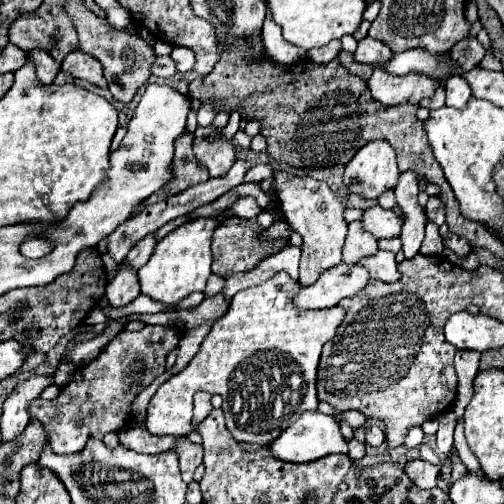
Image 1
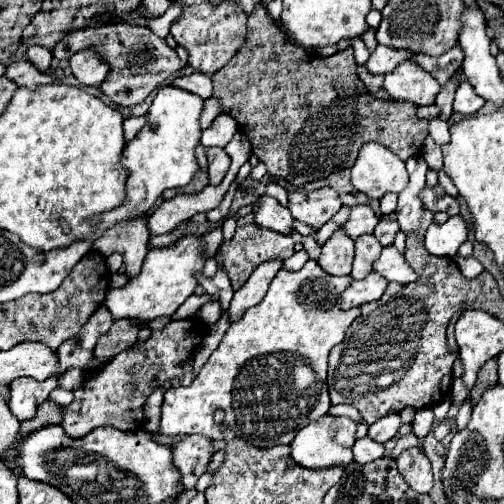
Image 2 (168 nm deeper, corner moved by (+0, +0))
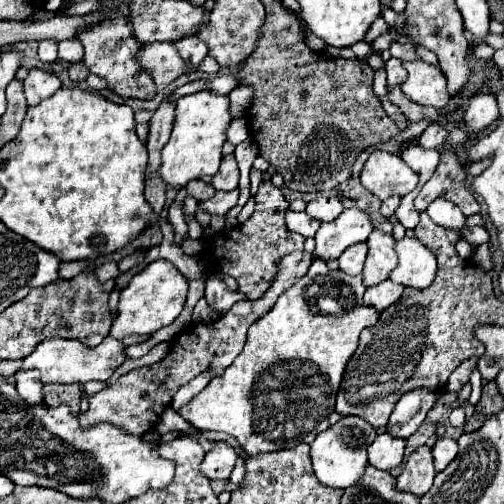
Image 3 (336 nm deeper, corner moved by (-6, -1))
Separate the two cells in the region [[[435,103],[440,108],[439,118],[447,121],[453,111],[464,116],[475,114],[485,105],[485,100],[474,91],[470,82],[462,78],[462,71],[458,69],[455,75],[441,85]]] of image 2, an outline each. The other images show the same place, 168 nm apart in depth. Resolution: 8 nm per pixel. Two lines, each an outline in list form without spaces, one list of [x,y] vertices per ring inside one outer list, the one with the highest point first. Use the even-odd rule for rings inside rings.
[[[458,69],[455,75],[452,75],[445,84],[441,85],[440,92],[436,95],[435,103],[440,108],[439,118],[442,120],[447,121],[452,117],[453,101],[460,80],[462,80],[462,71]]]
[[[462,78],[456,89],[455,98],[453,101],[453,111],[464,116],[473,115],[482,108],[485,104],[484,98],[474,91],[472,84]]]

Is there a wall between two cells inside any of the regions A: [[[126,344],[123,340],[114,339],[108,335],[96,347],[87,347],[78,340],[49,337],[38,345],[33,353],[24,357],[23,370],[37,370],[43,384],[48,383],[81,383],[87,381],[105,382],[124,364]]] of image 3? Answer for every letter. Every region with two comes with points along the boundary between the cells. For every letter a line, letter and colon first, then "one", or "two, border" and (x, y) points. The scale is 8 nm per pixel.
A: one

